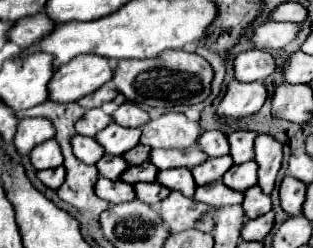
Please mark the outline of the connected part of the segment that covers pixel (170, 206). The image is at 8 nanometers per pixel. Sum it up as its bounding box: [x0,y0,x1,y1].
[157,192,215,232]

